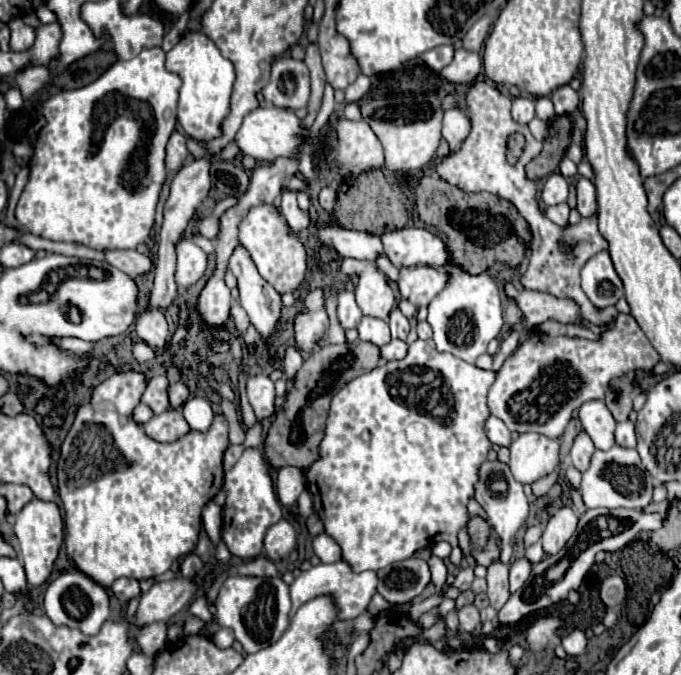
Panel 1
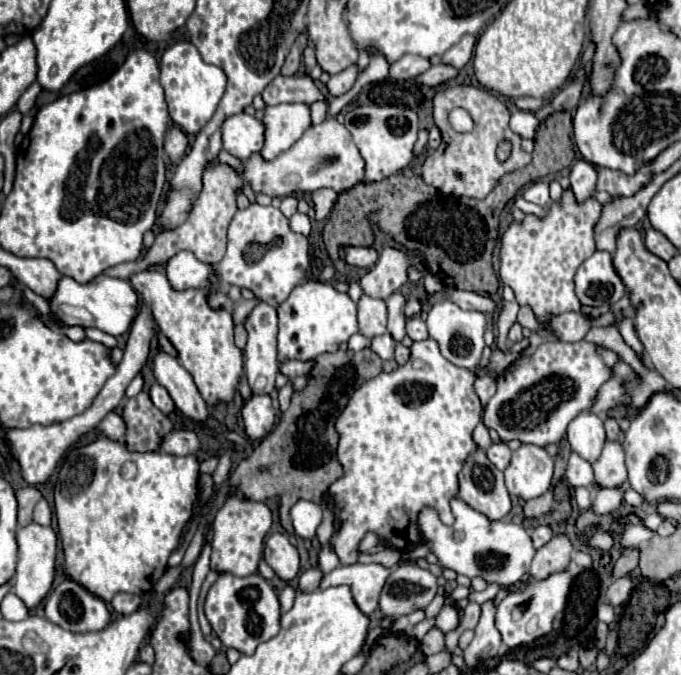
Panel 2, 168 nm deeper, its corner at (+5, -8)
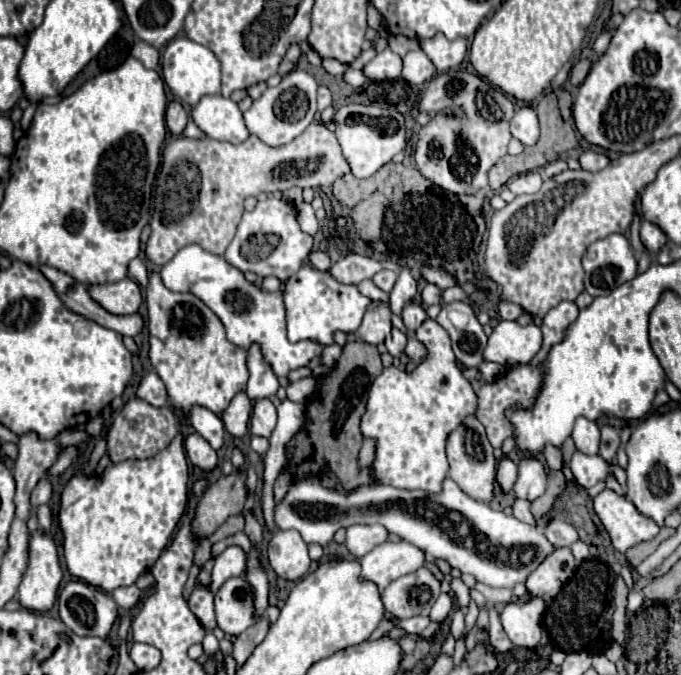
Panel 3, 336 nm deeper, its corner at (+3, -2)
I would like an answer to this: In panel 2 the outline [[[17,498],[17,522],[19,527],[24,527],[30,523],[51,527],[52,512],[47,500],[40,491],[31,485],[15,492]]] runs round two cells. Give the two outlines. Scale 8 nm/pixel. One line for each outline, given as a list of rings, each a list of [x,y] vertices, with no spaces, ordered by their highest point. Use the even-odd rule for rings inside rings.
[[[25,484],[25,487],[15,492],[17,498],[17,522],[19,527],[24,527],[33,523],[33,510],[37,502],[43,498],[40,491],[31,485]]]
[[[43,497],[34,507],[33,523],[51,527],[52,512],[47,500]]]

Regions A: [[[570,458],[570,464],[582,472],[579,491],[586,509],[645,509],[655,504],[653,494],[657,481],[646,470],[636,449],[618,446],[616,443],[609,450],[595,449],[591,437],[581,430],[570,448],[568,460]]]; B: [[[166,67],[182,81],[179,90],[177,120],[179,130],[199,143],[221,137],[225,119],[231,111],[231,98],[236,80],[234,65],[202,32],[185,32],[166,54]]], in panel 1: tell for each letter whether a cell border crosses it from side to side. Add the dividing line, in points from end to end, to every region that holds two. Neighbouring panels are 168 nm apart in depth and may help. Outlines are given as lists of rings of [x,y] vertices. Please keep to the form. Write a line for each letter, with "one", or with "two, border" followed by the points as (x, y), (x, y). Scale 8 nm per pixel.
A: two, border (595, 449), (589, 456), (588, 465), (582, 473)
B: one

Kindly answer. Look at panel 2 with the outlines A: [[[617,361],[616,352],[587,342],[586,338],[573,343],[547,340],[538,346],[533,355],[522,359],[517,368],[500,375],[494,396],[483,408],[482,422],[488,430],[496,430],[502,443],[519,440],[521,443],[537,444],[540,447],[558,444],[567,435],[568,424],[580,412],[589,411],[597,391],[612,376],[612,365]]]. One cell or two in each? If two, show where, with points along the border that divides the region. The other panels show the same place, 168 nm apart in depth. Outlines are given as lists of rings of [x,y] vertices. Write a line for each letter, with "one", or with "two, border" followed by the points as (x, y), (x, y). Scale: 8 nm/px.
A: one

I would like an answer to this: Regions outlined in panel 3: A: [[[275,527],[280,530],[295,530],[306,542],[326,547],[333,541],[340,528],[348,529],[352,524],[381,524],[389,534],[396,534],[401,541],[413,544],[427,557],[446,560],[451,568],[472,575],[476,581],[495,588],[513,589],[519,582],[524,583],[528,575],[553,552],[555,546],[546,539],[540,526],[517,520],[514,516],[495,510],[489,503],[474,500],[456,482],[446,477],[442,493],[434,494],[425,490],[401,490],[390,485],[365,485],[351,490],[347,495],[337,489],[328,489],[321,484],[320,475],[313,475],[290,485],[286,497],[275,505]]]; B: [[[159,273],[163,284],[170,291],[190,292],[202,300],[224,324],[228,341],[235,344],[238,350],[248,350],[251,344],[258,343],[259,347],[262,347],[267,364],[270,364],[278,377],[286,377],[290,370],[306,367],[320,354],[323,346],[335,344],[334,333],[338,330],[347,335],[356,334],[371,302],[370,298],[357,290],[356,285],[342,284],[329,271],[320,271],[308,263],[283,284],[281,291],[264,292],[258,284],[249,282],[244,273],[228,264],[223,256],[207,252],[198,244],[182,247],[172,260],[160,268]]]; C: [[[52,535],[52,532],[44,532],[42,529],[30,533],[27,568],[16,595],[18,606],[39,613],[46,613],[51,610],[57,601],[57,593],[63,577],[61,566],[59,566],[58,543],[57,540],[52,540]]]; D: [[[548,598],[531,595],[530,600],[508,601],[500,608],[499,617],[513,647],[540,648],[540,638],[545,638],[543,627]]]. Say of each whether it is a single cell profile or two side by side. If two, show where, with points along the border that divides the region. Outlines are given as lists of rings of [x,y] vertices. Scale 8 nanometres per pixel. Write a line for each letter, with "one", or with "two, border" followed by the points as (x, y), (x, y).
A: one
B: two, border (282, 290), (287, 339), (293, 342), (301, 339), (312, 339), (323, 345)
C: one
D: one

